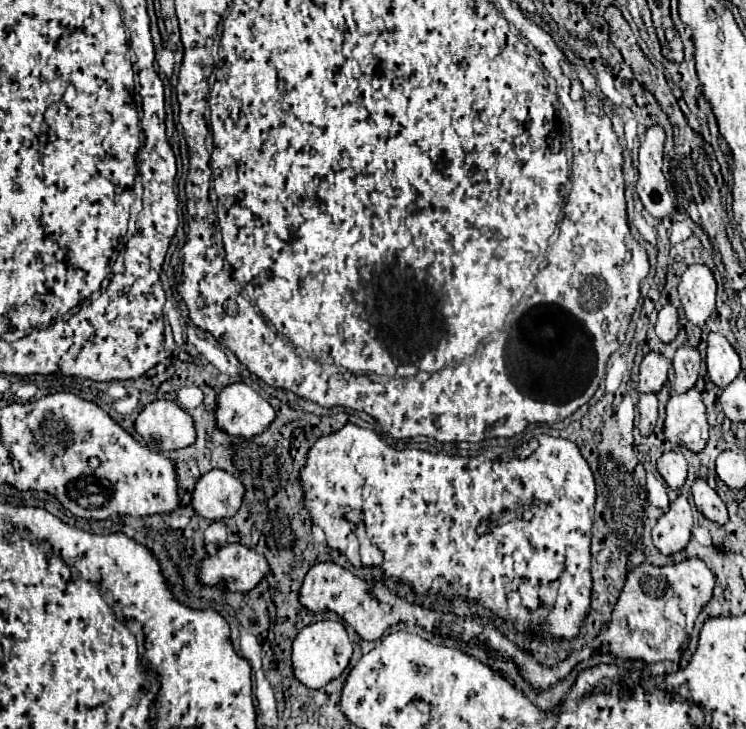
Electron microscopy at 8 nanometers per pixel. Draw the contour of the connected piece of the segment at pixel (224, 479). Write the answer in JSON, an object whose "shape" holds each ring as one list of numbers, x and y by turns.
{"shape":[[210,470,196,482,192,506,200,516,210,520,230,518,240,510,244,492,246,488,236,476,224,470]]}

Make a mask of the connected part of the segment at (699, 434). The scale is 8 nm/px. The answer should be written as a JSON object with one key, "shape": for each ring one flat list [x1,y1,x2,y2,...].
{"shape":[[696,388,684,394,672,394,666,404,666,438,676,446,686,446,700,452,708,442,706,408]]}

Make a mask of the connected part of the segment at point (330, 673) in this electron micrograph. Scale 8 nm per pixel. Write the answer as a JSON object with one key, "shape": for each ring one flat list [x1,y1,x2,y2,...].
{"shape":[[320,620,304,626,292,644,292,666,294,676,308,688,324,688,330,680,338,678,352,658,352,642,348,640,346,628,342,622]]}

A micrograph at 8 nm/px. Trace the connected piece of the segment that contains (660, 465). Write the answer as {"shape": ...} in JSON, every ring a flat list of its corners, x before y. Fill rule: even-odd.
{"shape":[[678,448,674,450,668,450,664,452,658,462,656,462,656,468,660,472,660,476,666,480,666,484,676,490,684,484,686,480,686,470,688,470,688,464,686,464,686,458,682,456,682,452]]}

